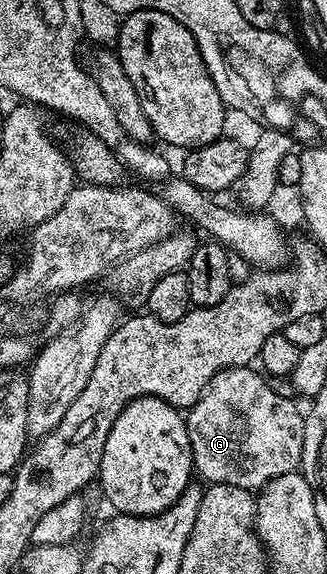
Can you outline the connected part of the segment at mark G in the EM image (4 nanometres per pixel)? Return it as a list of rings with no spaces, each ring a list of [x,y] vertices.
[[[252,366],[215,373],[185,415],[196,474],[206,484],[235,485],[256,492],[267,481],[298,470],[305,415],[295,404],[293,399],[279,397],[276,386]]]

